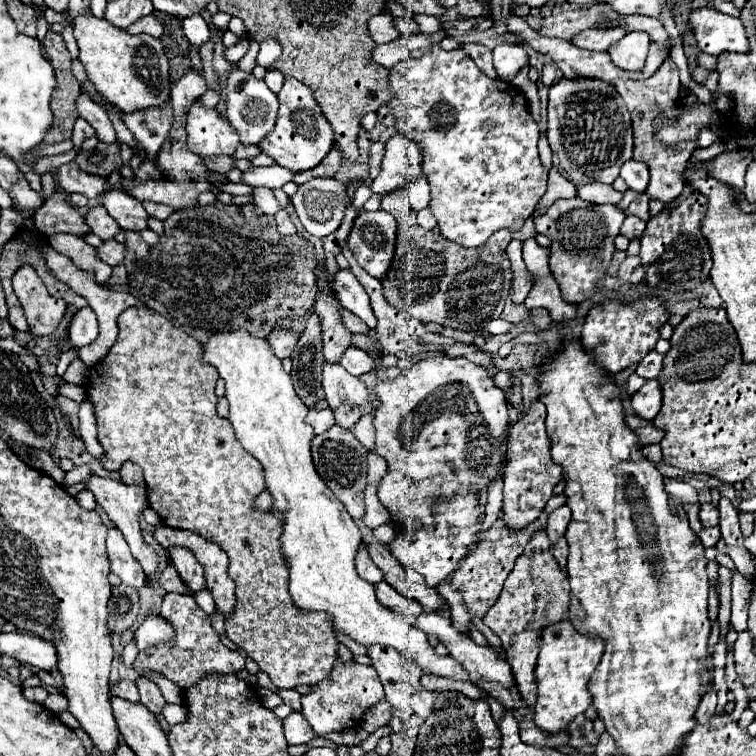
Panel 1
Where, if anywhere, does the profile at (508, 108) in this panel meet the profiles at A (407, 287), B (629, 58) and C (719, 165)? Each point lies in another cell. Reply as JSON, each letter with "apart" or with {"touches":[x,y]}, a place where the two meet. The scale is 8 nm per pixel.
{"A":{"touches":[475,246]},"B":"apart","C":"apart"}

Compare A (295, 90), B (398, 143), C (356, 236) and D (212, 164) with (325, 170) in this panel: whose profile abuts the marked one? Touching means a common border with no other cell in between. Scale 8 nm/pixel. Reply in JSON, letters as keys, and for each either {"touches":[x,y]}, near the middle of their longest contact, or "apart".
{"A":{"touches":[317,164]},"B":"apart","C":"apart","D":"apart"}

